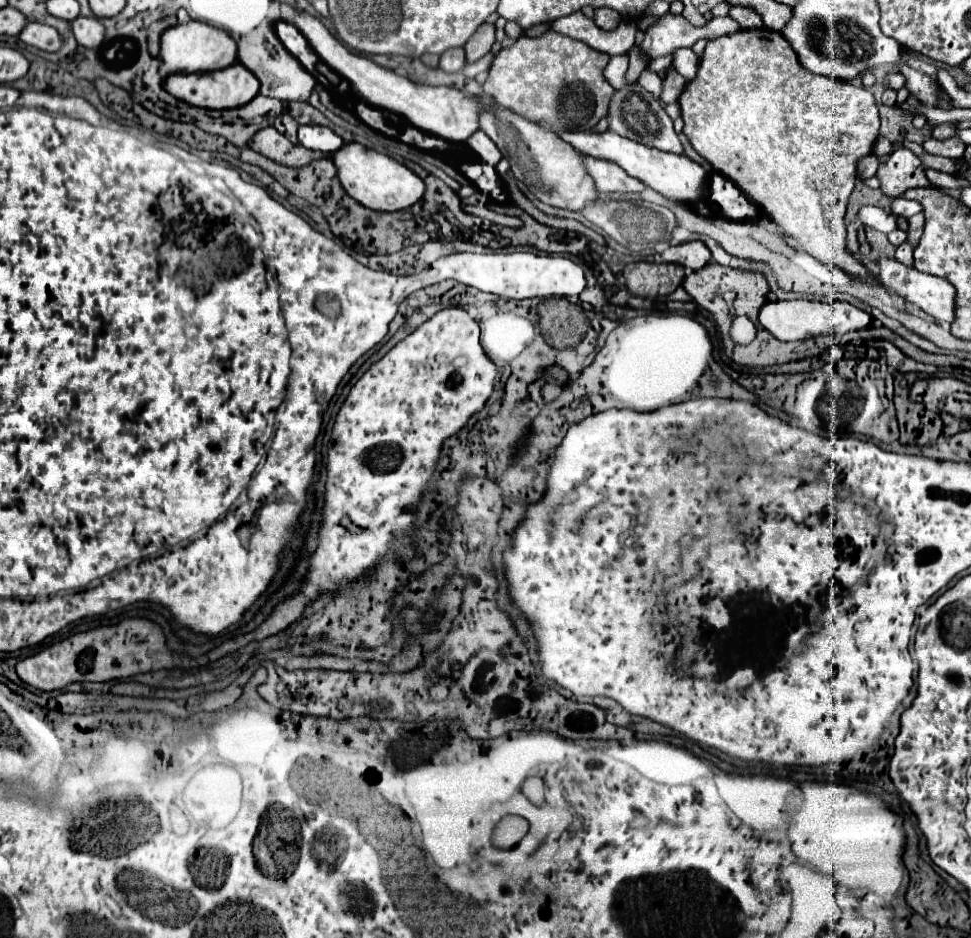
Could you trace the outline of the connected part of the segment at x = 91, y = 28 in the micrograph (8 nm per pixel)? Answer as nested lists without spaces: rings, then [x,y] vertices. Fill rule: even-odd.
[[[79,15],[75,21],[71,21],[71,29],[75,39],[89,49],[95,49],[105,39],[105,27],[97,17],[83,17]]]

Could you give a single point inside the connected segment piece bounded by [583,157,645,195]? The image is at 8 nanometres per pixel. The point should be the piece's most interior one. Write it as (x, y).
(608, 177)

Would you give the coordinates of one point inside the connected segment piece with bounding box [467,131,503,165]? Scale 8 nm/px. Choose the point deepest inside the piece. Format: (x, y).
(479, 142)

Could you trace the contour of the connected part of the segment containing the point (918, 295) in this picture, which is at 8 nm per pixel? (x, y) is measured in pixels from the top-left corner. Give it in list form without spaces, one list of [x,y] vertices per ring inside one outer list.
[[[887,255],[879,257],[875,265],[879,265],[877,279],[883,281],[883,285],[889,291],[897,291],[897,295],[901,295],[903,299],[919,305],[925,313],[935,317],[939,323],[947,323],[947,325],[953,323],[953,319],[955,319],[955,287],[949,281],[921,273],[915,267],[907,267],[903,263],[899,263],[895,257],[887,257]]]

